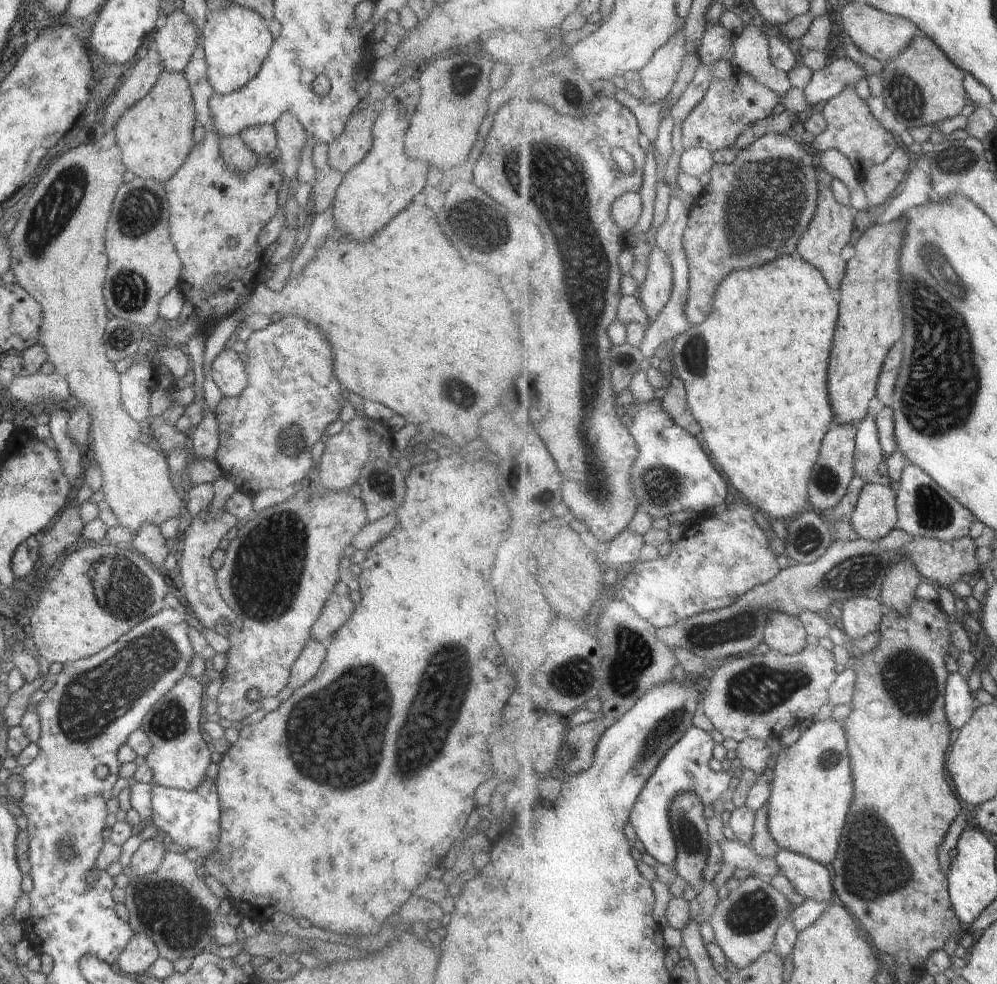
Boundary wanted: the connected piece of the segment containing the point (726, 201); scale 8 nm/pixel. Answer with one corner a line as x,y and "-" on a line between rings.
766,134
746,148
734,164
715,164
711,170
712,184
697,197
692,208
684,246
691,268
688,318
693,325
704,324
714,310
718,288
733,272
756,266
766,266
782,255
798,253
799,242
809,232
817,216
822,198
822,170
819,154
813,146
798,142
798,137
785,134

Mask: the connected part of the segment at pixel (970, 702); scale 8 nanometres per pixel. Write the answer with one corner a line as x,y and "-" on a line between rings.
959,671
950,673
946,696
946,712
949,714
950,722
954,728
961,731
974,718
980,705
970,688
969,679

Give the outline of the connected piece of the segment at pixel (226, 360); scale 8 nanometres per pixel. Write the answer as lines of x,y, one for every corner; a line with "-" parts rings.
224,349
211,365
211,374
223,396
238,396
248,384
243,356
234,349

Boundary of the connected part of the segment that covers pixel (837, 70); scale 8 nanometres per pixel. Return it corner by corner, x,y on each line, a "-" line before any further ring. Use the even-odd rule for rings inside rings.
836,58
834,61
814,74
810,86
805,91
807,102
813,108
819,102
828,102
842,94
846,88
860,84
871,74
871,69
862,66
852,58

